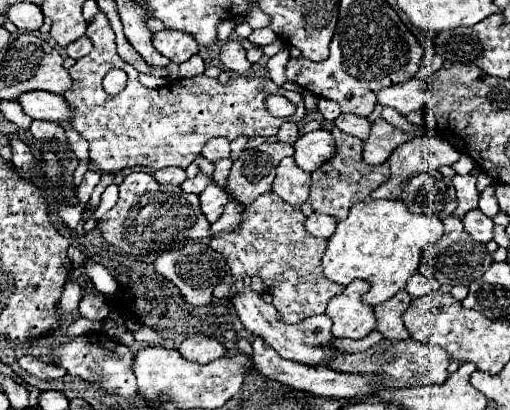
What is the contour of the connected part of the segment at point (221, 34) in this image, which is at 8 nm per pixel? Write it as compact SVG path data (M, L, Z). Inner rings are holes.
M225 19L225 21L221 21L221 23L217 25L217 39L219 39L219 41L227 41L229 35L231 35L231 31L234 29L235 22L233 19Z

